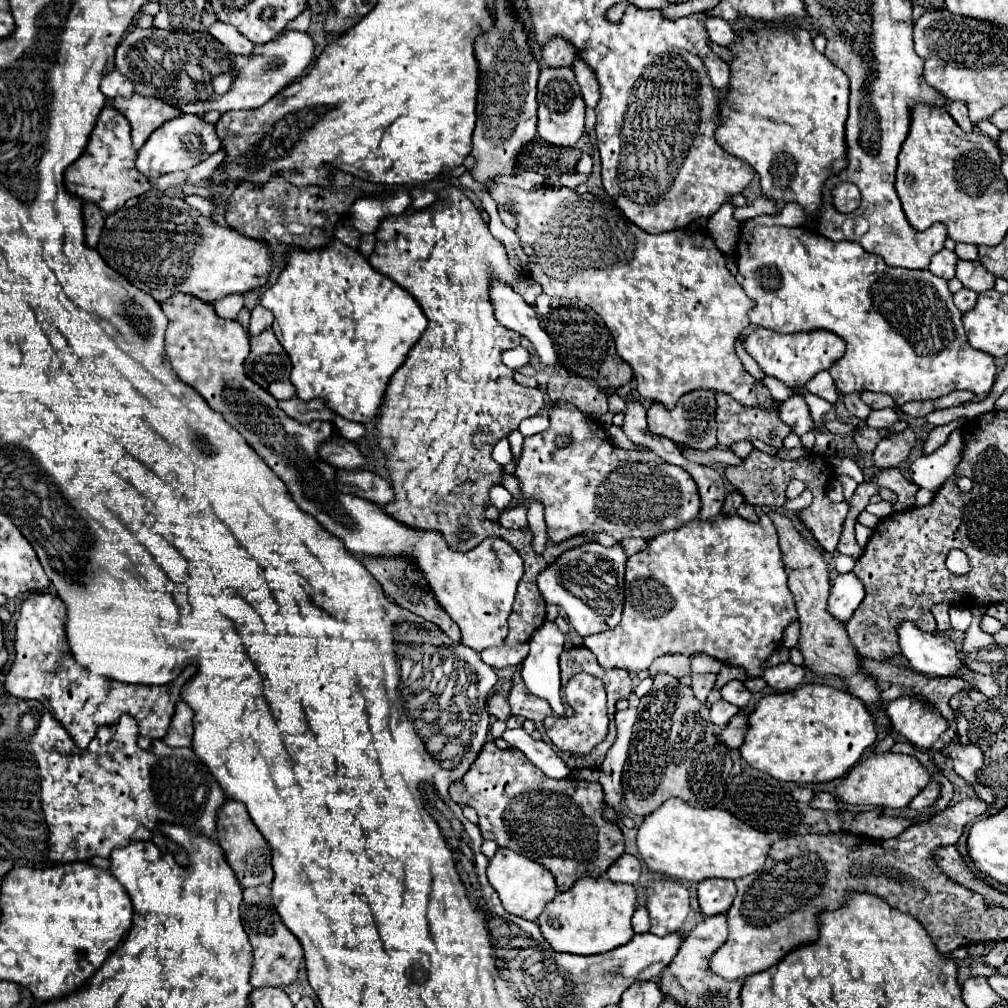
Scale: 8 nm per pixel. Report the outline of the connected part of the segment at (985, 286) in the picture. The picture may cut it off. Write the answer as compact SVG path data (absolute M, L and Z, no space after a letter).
M958 260L956 264L956 278L962 282L964 288L986 292L994 288L994 274L986 272L986 268L978 260Z

